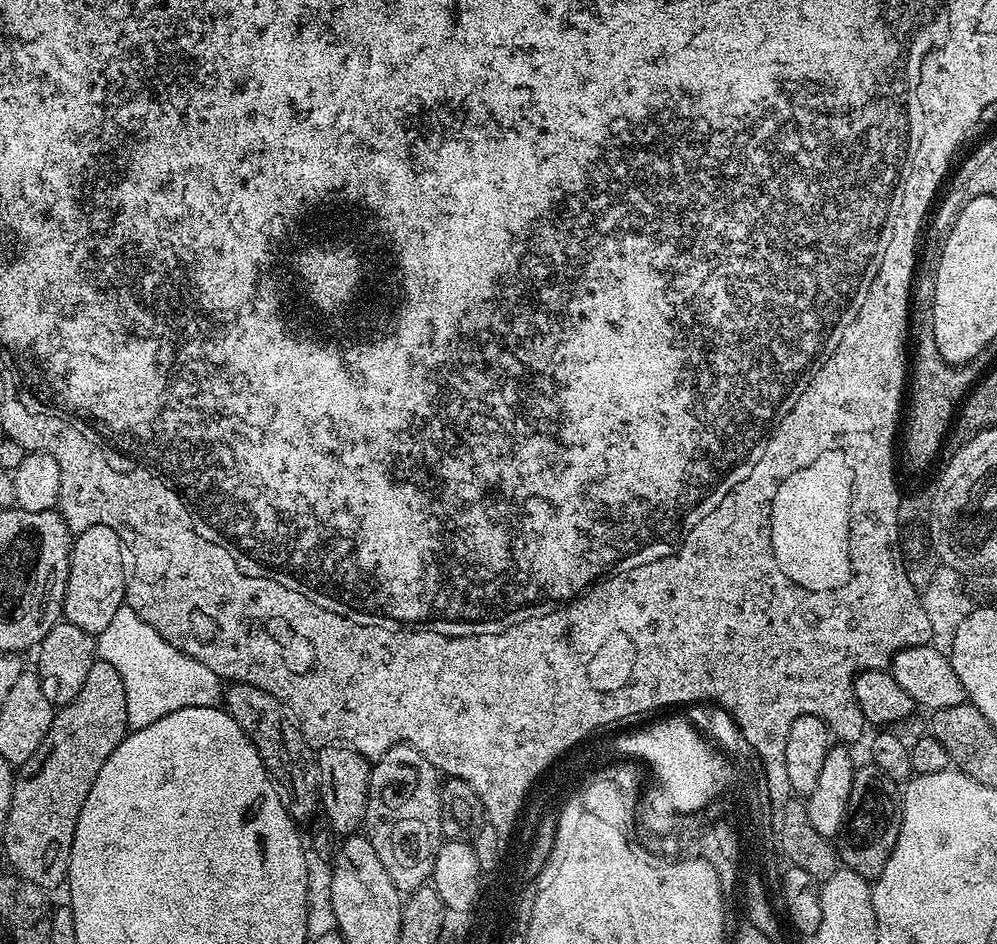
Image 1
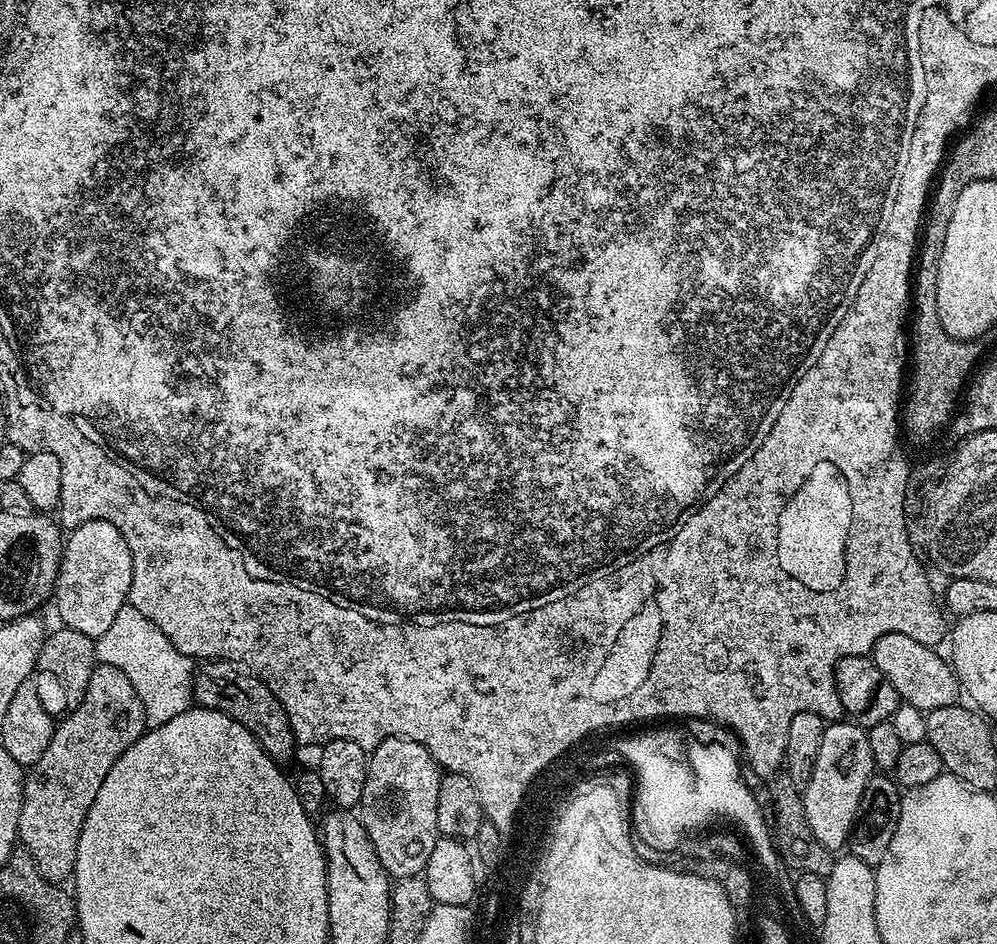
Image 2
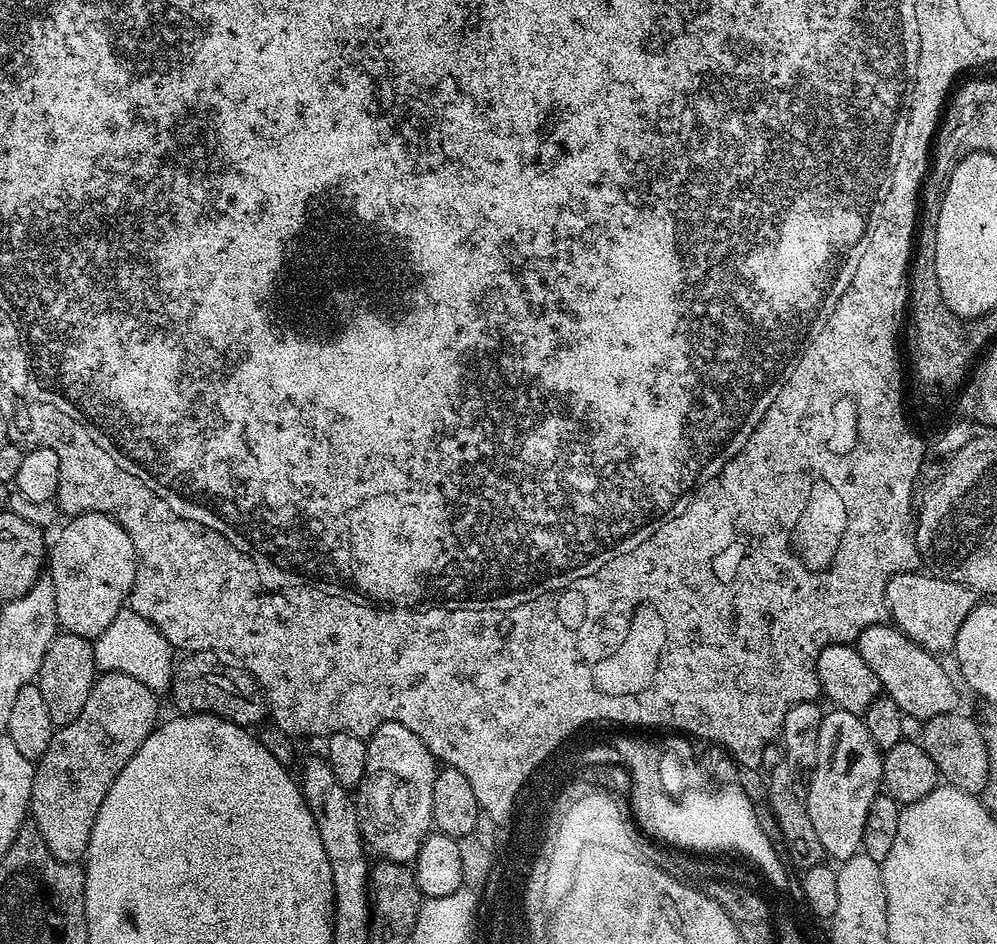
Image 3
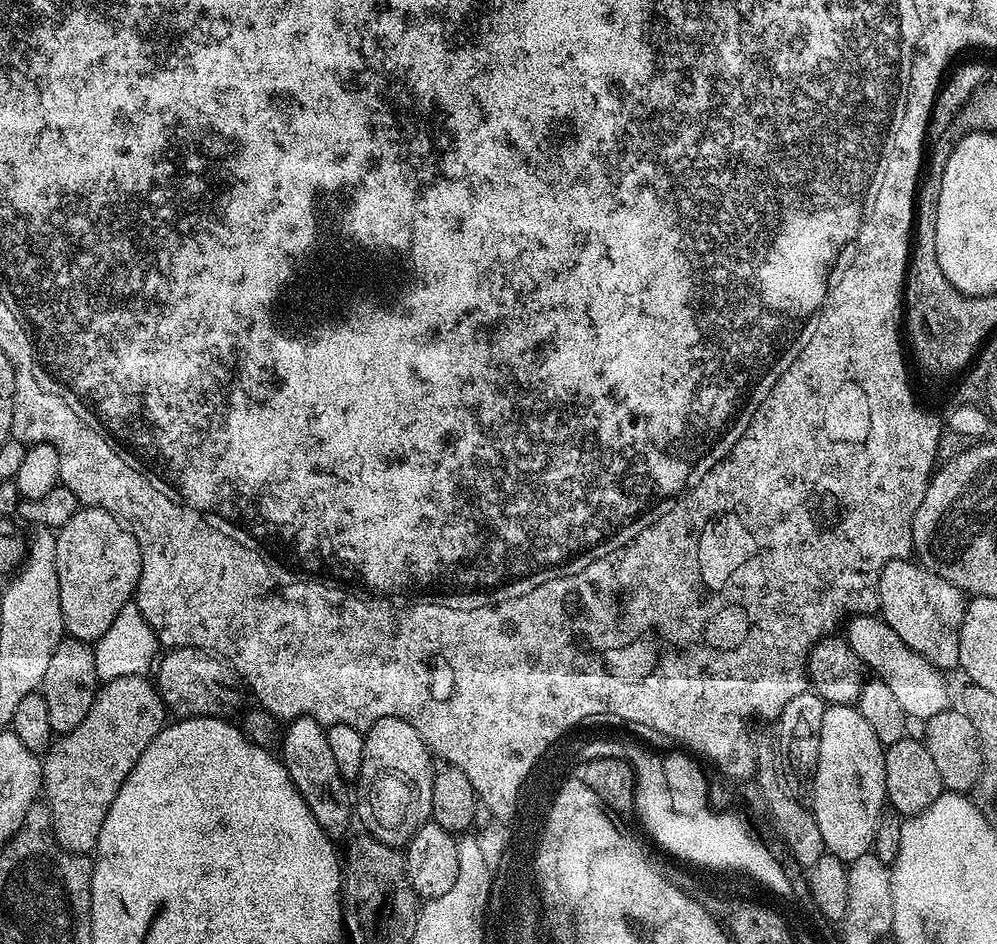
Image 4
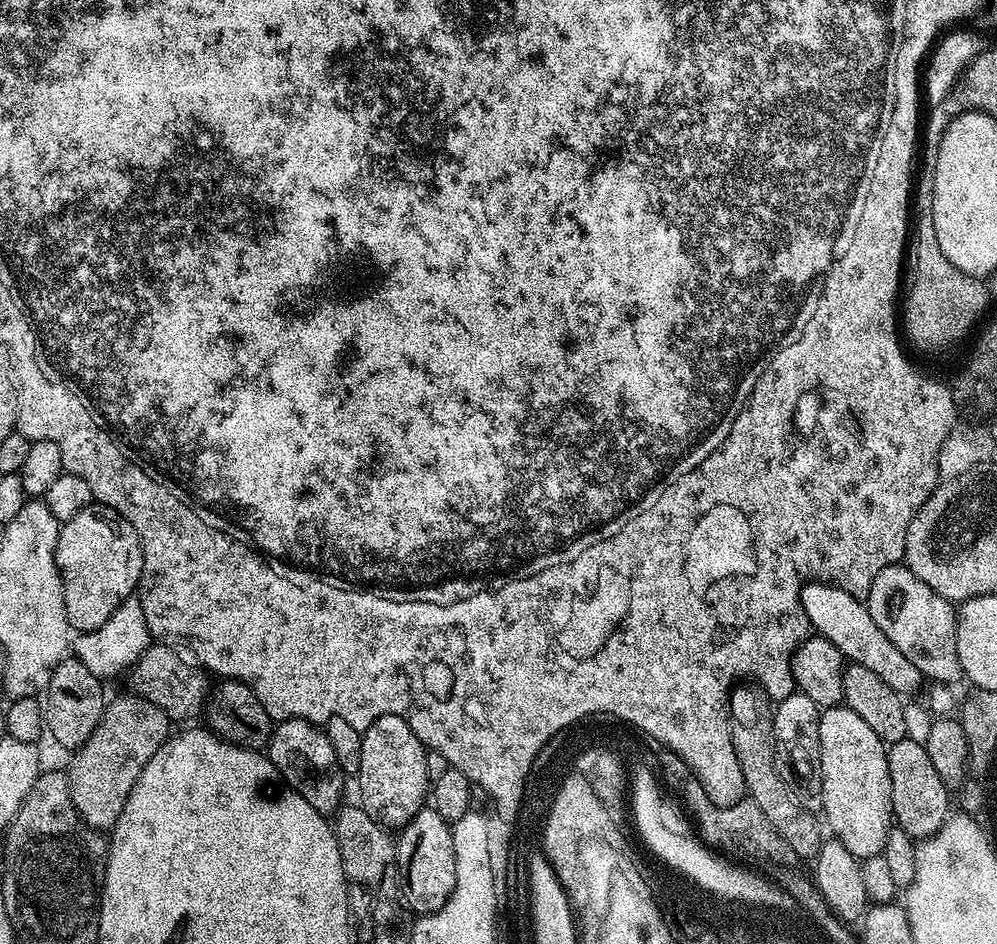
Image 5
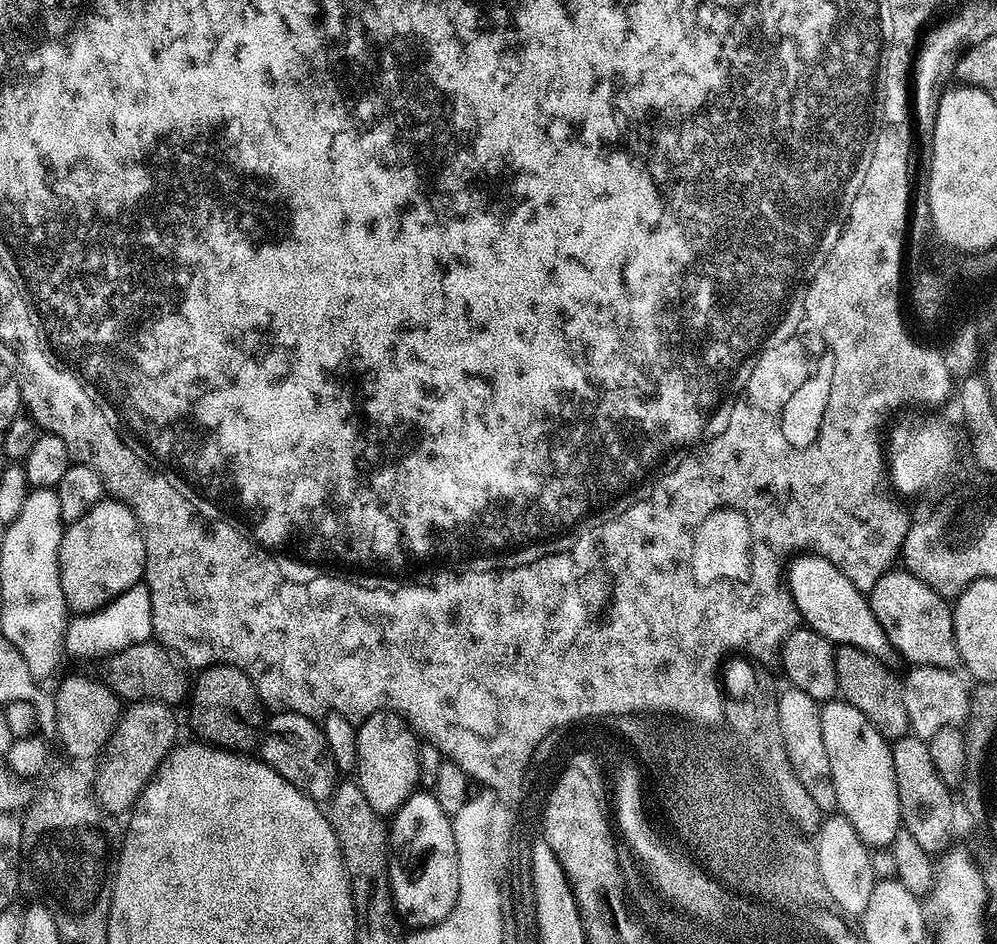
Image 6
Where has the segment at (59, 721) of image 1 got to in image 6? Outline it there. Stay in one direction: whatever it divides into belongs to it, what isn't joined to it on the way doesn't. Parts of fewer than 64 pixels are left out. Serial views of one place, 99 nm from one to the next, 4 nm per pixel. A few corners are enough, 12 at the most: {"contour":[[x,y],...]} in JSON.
{"contour":[[129,703],[94,787],[113,814],[139,800],[177,747],[176,716]]}

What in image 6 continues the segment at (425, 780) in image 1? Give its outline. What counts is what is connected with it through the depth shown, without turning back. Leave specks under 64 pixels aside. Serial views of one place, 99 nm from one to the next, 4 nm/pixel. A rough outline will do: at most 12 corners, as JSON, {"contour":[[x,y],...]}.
{"contour":[[395,712],[359,721],[355,783],[376,812],[417,791],[421,745]]}

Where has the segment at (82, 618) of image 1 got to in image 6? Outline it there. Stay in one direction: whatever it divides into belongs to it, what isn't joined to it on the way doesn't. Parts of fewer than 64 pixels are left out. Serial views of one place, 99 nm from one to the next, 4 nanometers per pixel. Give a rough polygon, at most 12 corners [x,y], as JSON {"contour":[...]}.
{"contour":[[105,498],[58,546],[64,600],[101,608],[146,570],[128,505]]}

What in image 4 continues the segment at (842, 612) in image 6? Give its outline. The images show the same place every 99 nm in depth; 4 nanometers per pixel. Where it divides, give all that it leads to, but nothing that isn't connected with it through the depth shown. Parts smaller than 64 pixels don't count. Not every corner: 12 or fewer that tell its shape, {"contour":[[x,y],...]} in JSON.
{"contour":[[876,614],[848,622],[848,645],[909,718],[950,707],[941,669]]}

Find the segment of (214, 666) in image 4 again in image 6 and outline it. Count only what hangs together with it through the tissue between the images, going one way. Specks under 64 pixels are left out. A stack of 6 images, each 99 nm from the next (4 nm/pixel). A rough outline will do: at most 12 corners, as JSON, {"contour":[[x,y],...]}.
{"contour":[[159,642],[107,657],[99,679],[121,701],[185,699],[181,665]]}

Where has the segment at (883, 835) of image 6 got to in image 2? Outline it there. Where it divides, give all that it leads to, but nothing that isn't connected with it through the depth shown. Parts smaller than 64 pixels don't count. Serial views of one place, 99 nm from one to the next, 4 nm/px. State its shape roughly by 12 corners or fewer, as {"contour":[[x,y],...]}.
{"contour":[[829,723],[802,788],[806,822],[840,850],[874,765],[867,731]]}

